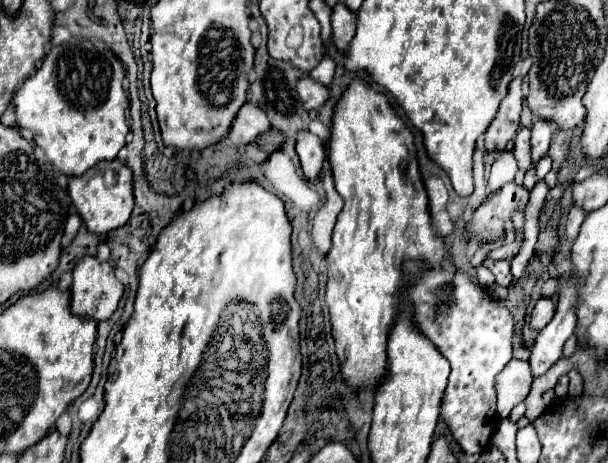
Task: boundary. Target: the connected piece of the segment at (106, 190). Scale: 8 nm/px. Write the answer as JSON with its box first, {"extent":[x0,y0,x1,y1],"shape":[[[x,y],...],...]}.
{"extent":[69,160,133,234],"shape":[[[121,160],[113,162],[99,162],[89,168],[83,176],[69,178],[69,196],[81,220],[85,222],[87,230],[93,234],[107,234],[119,226],[123,226],[133,210],[133,184],[131,172],[127,164]]]}

